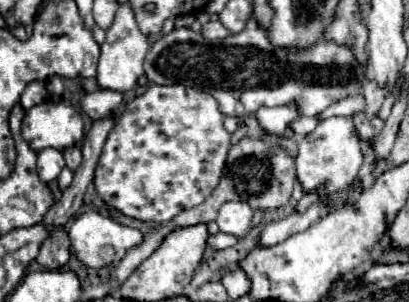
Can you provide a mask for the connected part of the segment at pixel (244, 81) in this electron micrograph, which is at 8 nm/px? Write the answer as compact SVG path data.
M249 20L243 32L231 34L219 42L207 42L201 34L185 26L175 28L171 34L161 36L147 52L145 74L153 84L183 84L209 92L219 102L219 110L231 116L249 116L255 114L259 106L279 106L287 102L295 102L301 116L317 116L337 100L357 96L367 84L367 68L355 58L355 52L349 44L321 42L309 50L275 48L269 44L267 34L255 24L255 20Z

